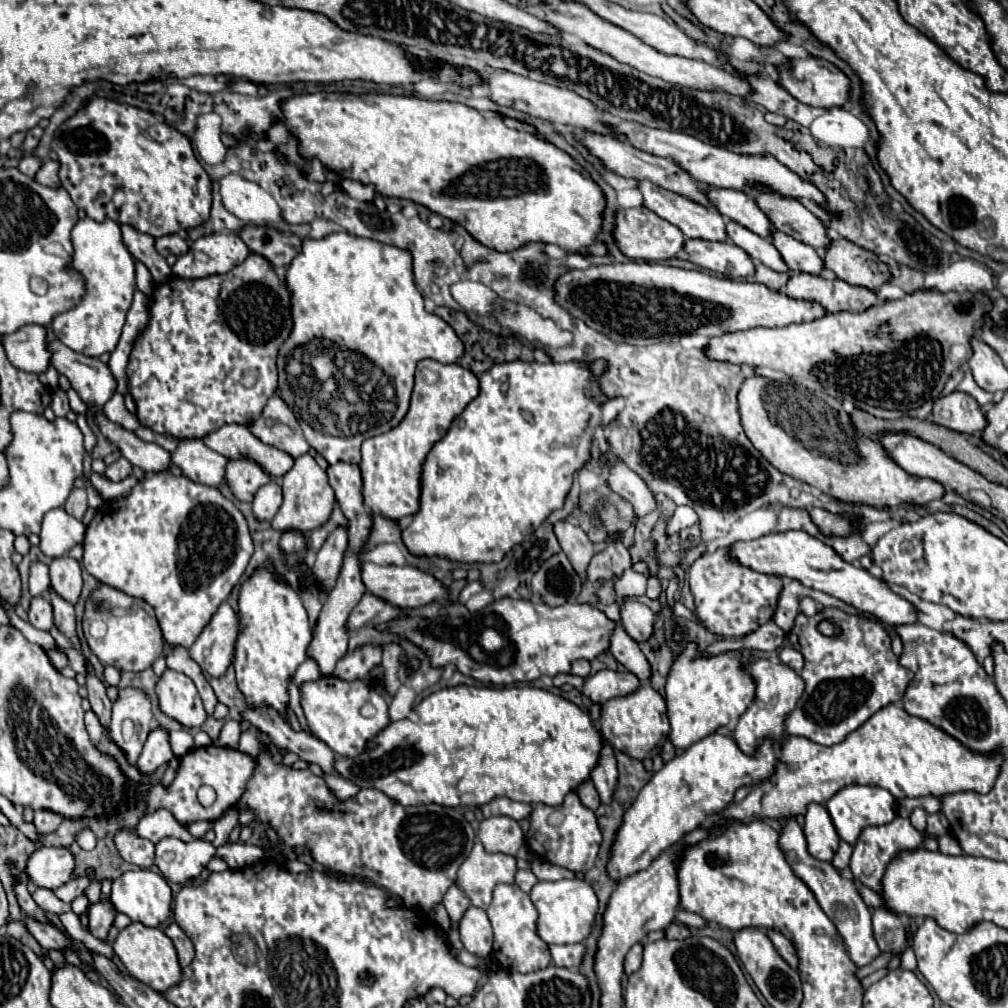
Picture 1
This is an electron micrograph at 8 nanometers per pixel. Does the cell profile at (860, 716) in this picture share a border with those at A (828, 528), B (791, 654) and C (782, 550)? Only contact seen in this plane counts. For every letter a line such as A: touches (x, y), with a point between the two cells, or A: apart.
A: apart
B: touches (801, 653)
C: touches (877, 619)

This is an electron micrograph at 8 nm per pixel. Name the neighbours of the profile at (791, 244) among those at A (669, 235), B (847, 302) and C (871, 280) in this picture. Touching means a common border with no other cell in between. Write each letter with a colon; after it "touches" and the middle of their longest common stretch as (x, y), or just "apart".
A: apart
B: touches (807, 272)
C: touches (823, 262)

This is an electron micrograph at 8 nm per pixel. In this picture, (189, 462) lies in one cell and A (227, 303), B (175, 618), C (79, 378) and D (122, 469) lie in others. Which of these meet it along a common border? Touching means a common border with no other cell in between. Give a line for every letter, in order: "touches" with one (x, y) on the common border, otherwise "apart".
A: touches (191, 438)
B: touches (200, 482)
C: apart
D: apart

